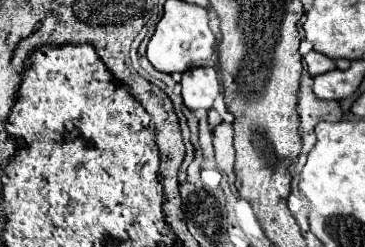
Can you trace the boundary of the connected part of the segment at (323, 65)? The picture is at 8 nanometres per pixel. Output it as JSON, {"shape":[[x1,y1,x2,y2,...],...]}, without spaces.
{"shape":[[310,51,310,53,304,57,304,61,306,61,306,67,308,67,308,71,310,71,312,77,336,69,336,63,334,63,332,59,328,59,328,57,324,57,322,53,316,53,316,51]]}

